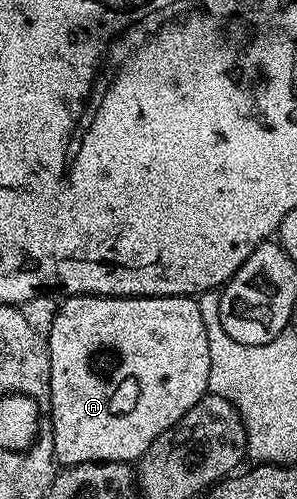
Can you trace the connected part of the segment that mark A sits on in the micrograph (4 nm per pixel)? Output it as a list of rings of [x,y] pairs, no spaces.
[[[71,295],[60,304],[53,327],[45,336],[51,352],[53,451],[60,466],[90,461],[138,462],[153,439],[169,431],[209,391],[209,335],[194,296]]]

